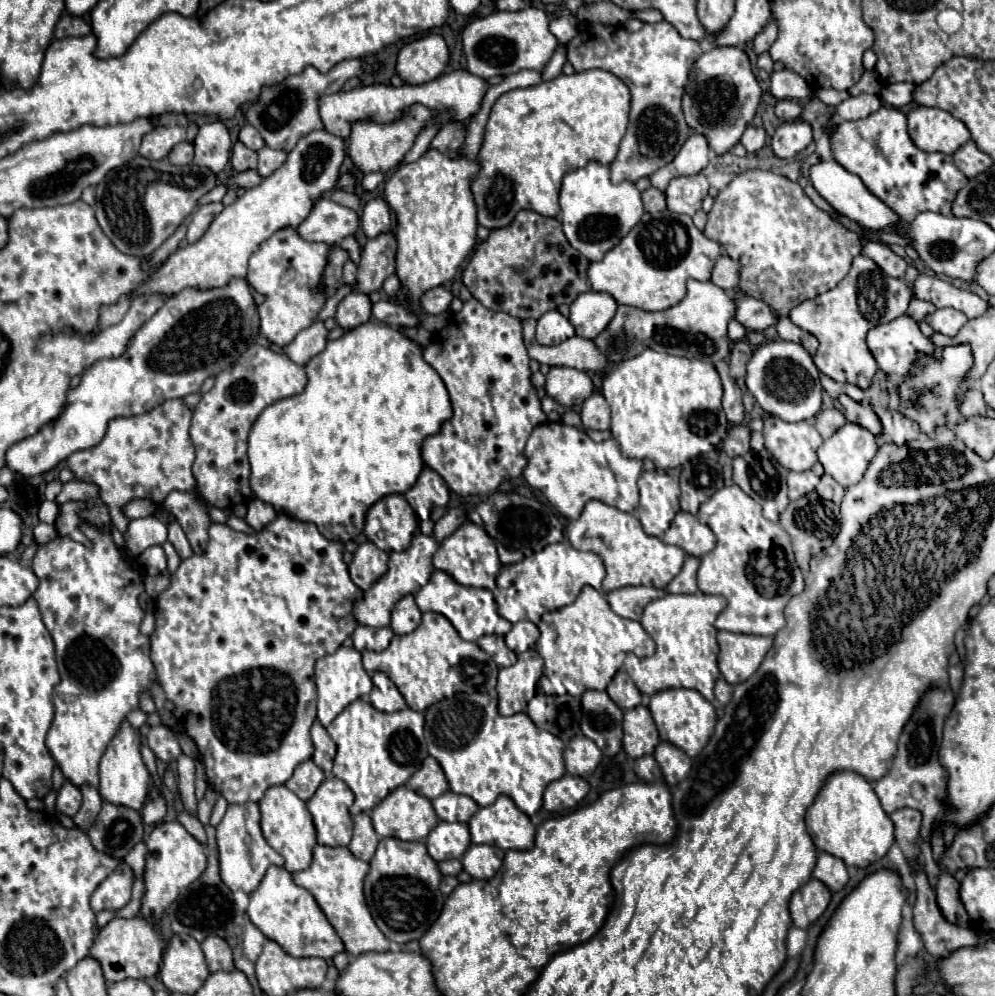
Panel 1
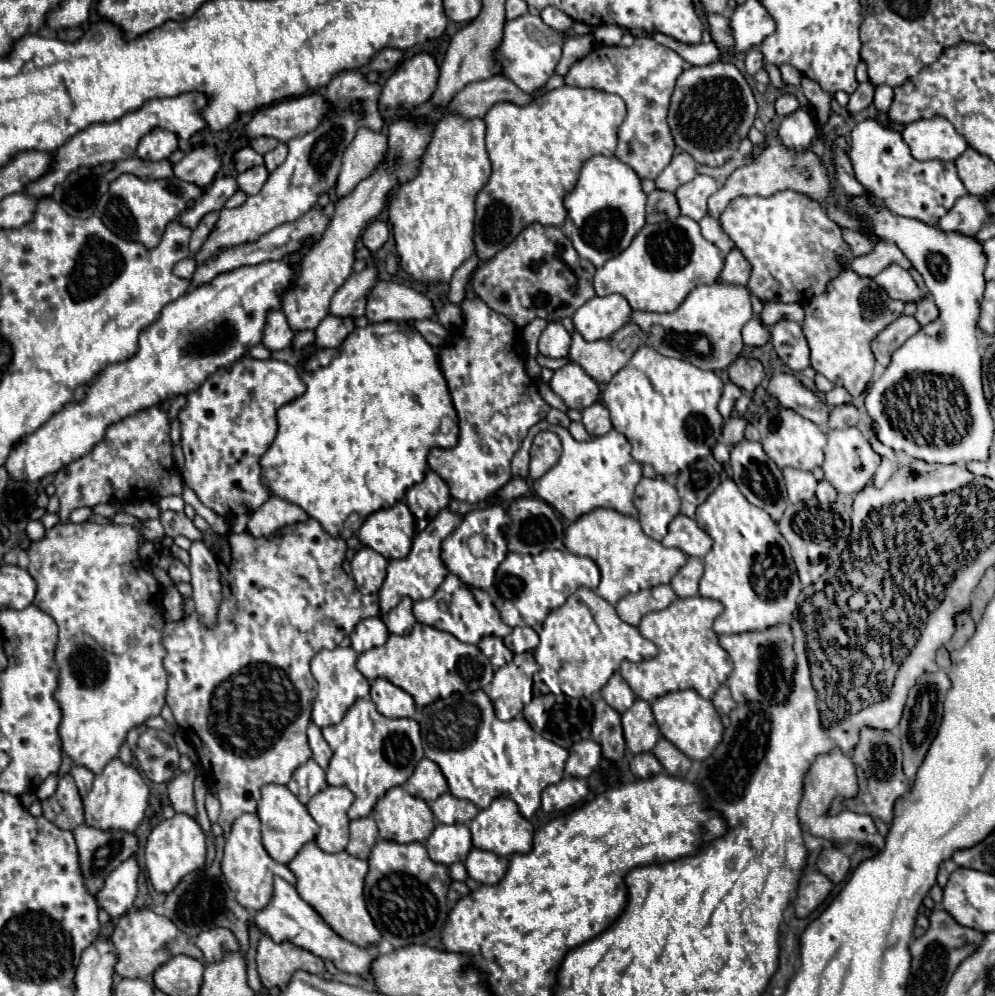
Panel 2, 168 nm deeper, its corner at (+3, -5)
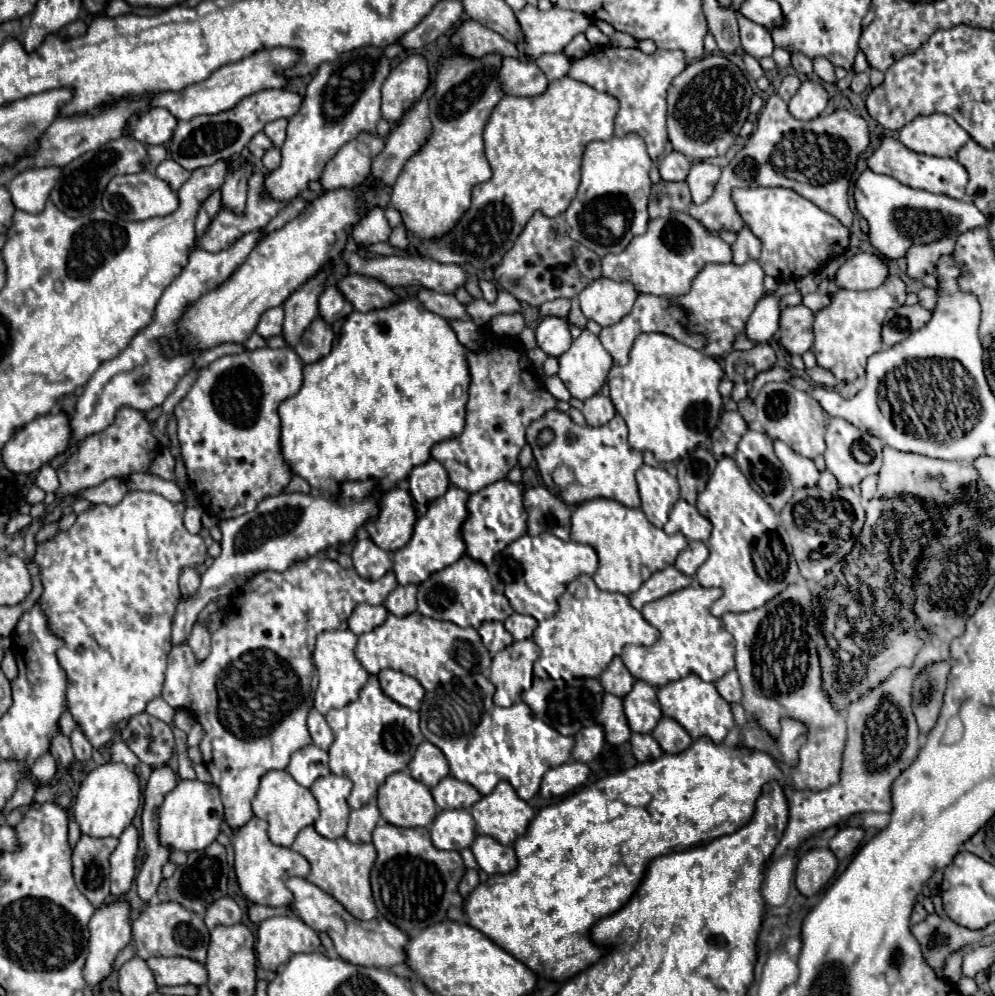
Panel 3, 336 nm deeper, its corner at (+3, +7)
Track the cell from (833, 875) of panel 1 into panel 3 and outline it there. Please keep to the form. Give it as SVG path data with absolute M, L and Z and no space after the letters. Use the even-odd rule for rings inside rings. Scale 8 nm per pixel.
M844 827L828 841L828 849L836 855L838 861L842 861L858 849L862 837L864 837L862 827Z

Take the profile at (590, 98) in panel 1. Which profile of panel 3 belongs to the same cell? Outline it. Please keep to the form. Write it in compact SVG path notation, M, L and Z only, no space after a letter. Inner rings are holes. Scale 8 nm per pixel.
M570 77L552 81L538 97L502 97L484 129L484 145L488 163L492 167L492 177L486 183L478 183L474 187L472 205L456 223L456 227L442 239L422 241L420 247L416 247L416 255L422 253L440 263L468 263L472 271L486 271L496 267L504 253L514 245L516 237L534 211L542 211L546 217L558 217L568 209L580 185L580 163L584 147L590 141L608 141L614 135L614 117L618 109L620 103L616 97L596 91L590 85Z

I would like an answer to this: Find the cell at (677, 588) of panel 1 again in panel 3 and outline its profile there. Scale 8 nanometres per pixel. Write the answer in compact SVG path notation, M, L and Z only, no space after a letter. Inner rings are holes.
M690 541L688 547L678 555L674 567L676 567L680 573L684 573L684 575L694 577L696 571L698 571L698 567L706 561L706 557L708 557L706 545L700 543L700 541Z

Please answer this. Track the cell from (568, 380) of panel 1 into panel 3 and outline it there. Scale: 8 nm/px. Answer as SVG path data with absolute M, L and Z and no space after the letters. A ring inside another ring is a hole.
M584 329L582 335L572 341L572 347L562 353L558 361L558 377L562 379L570 395L580 401L590 399L602 389L612 367L612 357L602 347L598 337L588 329Z

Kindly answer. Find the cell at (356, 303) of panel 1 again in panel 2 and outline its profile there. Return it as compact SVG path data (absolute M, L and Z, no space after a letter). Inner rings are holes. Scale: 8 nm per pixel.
M328 315L316 329L314 329L314 347L316 351L322 349L336 349L342 345L344 337L348 337L348 333L354 329L354 321L344 321L340 317L332 317Z

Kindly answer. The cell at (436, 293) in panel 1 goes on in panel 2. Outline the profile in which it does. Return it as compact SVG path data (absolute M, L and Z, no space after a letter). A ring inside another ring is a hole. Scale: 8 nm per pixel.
M378 281L368 293L366 303L368 323L422 321L432 317L434 307L430 299L406 285L394 281Z

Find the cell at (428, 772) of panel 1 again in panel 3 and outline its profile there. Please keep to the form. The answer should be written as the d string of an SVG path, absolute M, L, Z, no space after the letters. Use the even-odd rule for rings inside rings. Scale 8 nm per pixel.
M424 741L416 749L416 753L414 753L408 769L410 769L410 775L416 781L424 783L426 787L438 785L438 781L444 779L450 773L448 761L446 761L444 753L436 745L432 745L428 741Z

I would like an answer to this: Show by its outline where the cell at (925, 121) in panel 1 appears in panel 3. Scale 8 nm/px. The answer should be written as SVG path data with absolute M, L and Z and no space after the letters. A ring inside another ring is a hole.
M944 113L920 115L900 129L898 139L912 151L938 157L956 157L970 135Z

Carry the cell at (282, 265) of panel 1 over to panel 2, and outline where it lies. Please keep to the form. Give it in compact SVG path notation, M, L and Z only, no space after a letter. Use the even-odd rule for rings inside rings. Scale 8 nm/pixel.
M270 311L268 313L268 321L266 321L266 329L264 329L264 337L262 337L262 345L270 351L278 351L278 349L286 349L292 343L292 329L288 329L286 317L282 311Z

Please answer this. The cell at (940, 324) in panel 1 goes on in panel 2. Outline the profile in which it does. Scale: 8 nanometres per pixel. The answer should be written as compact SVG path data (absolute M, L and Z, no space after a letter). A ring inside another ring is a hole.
M924 297L922 301L916 303L918 305L918 311L914 313L916 321L924 327L928 325L928 321L934 321L936 319L936 303L930 299L930 297Z

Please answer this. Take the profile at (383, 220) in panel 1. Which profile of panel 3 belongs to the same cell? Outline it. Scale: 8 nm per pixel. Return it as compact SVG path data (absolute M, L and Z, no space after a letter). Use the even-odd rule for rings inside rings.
M382 207L368 209L368 213L354 225L352 235L358 245L372 245L378 241L388 241L390 227L384 217L384 209Z

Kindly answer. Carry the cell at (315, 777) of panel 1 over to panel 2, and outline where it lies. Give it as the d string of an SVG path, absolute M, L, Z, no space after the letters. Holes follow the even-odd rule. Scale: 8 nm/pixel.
M308 759L304 765L300 765L292 779L288 781L288 789L302 801L308 803L312 799L312 795L316 795L318 791L322 791L324 787L328 787L326 783L326 771L316 765L314 759Z

